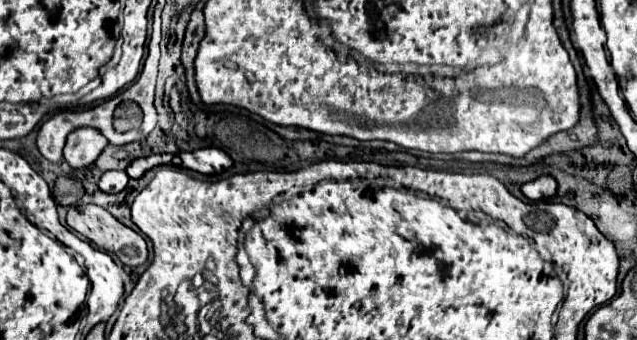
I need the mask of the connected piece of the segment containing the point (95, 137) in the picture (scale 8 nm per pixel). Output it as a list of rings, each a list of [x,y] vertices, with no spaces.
[[[76,129],[68,135],[64,159],[72,169],[84,169],[98,159],[106,145],[106,137],[100,135],[96,129]]]

